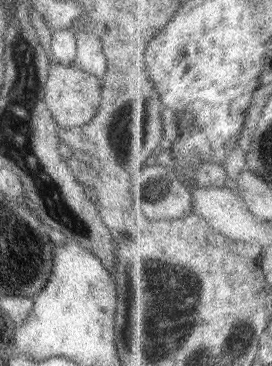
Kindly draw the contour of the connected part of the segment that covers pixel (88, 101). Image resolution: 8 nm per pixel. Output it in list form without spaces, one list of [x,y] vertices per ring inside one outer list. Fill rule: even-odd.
[[[54,60],[50,64],[49,75],[45,84],[44,102],[50,109],[56,122],[63,127],[86,125],[96,114],[101,103],[102,80],[82,70],[75,62],[64,66]]]

